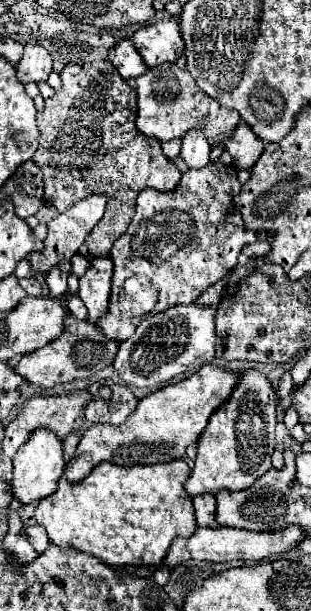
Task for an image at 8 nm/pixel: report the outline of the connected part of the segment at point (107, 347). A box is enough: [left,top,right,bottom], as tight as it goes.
[16,315,118,387]

